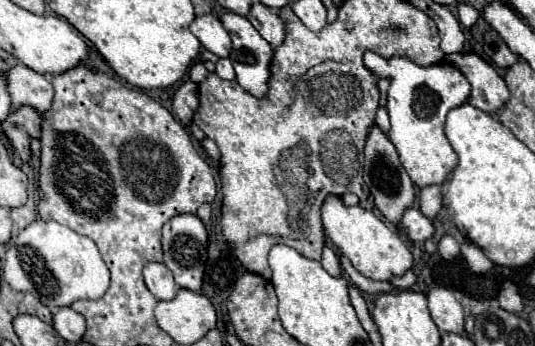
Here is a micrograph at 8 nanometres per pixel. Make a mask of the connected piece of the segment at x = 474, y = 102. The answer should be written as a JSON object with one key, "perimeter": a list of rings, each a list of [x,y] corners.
{"perimeter":[[[451,54],[447,56],[449,62],[457,64],[459,70],[471,84],[469,104],[483,110],[483,112],[497,112],[505,106],[509,98],[509,90],[505,80],[497,74],[497,70],[481,60],[475,54]]]}

